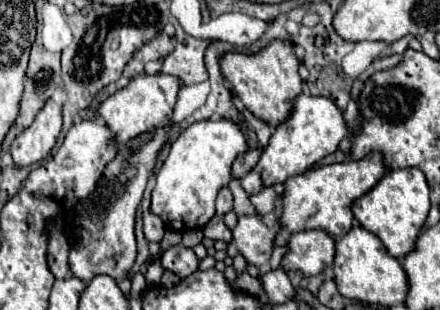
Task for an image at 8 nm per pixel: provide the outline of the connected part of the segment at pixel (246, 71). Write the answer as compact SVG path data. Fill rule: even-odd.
M277 39L257 55L243 55L243 53L223 55L221 71L225 79L233 85L235 95L245 103L245 107L257 119L273 127L287 121L291 109L295 107L295 97L299 97L303 89L303 79L299 77L299 61L293 53L293 47Z

